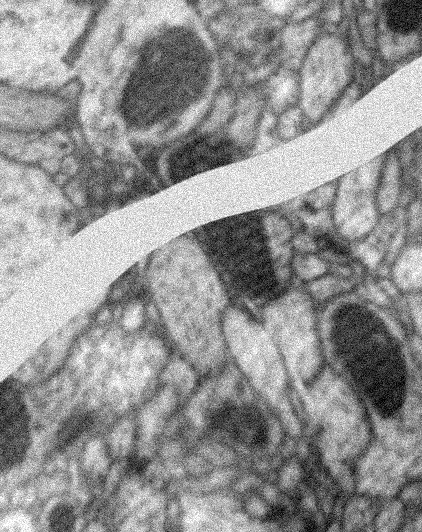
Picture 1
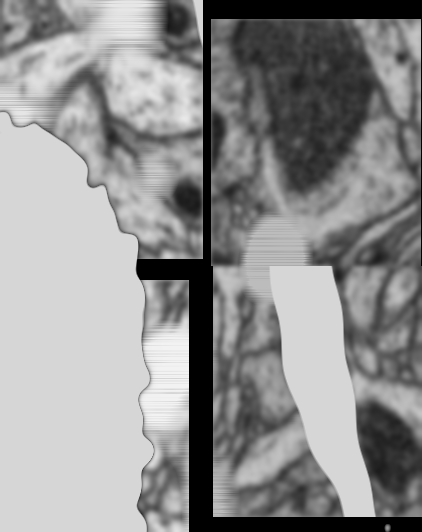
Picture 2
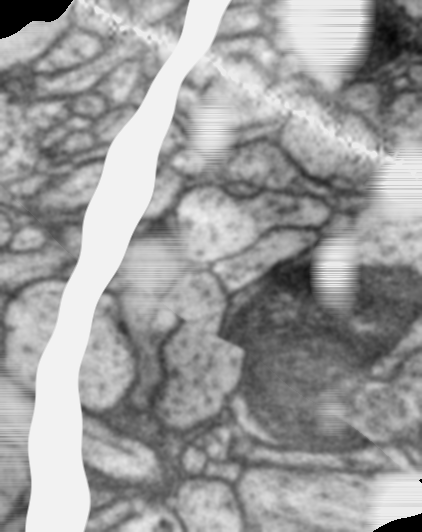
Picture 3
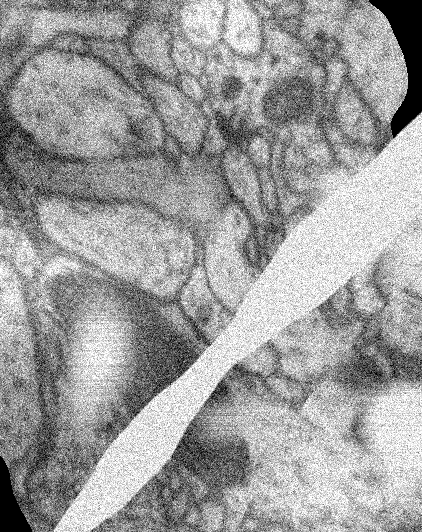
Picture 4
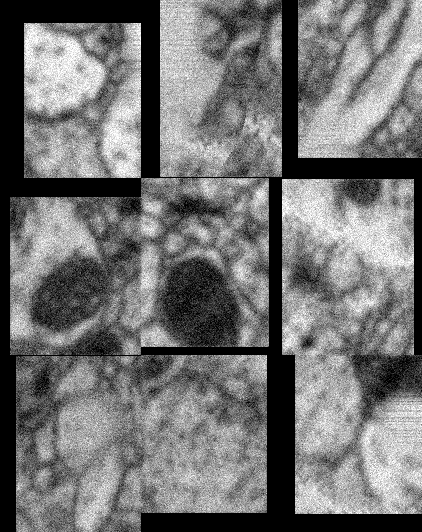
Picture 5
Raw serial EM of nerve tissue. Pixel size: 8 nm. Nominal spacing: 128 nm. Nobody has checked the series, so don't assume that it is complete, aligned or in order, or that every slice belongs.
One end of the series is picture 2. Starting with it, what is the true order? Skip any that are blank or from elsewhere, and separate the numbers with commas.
2, 3, 4, 5, 1

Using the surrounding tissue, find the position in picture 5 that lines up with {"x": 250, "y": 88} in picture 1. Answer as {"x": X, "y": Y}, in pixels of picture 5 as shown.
{"x": 129, "y": 295}

